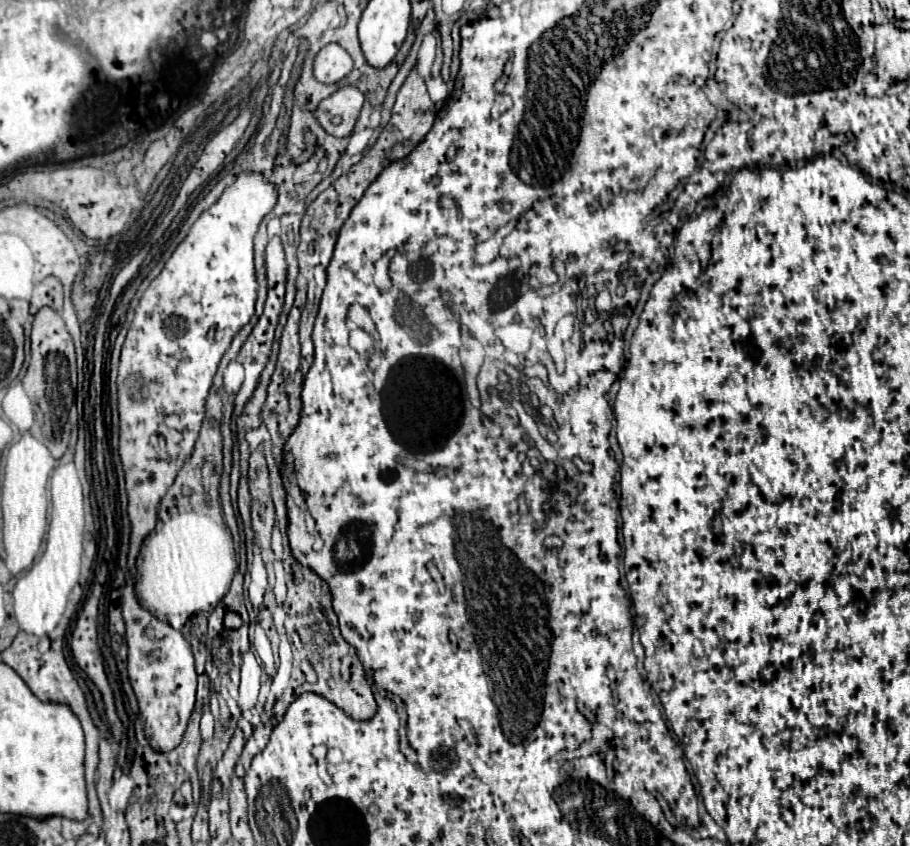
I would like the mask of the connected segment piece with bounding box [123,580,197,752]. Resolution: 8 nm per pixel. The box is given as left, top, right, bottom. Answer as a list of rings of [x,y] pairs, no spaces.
[[[129,580],[123,590],[123,620],[127,626],[129,680],[139,700],[139,710],[145,718],[147,738],[151,738],[151,746],[155,746],[155,750],[173,750],[181,742],[195,704],[197,672],[191,644],[179,630],[157,620],[139,604],[133,580]]]

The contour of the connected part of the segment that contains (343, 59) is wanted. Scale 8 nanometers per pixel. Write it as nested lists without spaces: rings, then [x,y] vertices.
[[[339,44],[323,46],[313,62],[313,76],[323,84],[335,84],[353,70],[351,56]]]

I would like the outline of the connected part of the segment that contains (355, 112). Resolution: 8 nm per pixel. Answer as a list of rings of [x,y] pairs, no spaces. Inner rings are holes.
[[[343,86],[319,102],[315,118],[327,134],[349,136],[359,118],[363,100],[365,96],[355,86]],[[333,120],[337,120],[337,124],[333,124]]]

